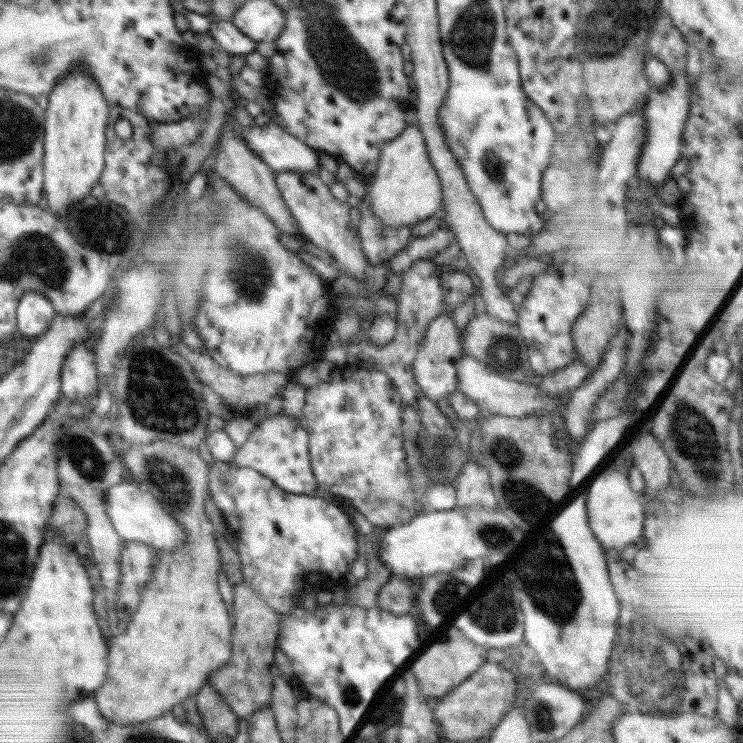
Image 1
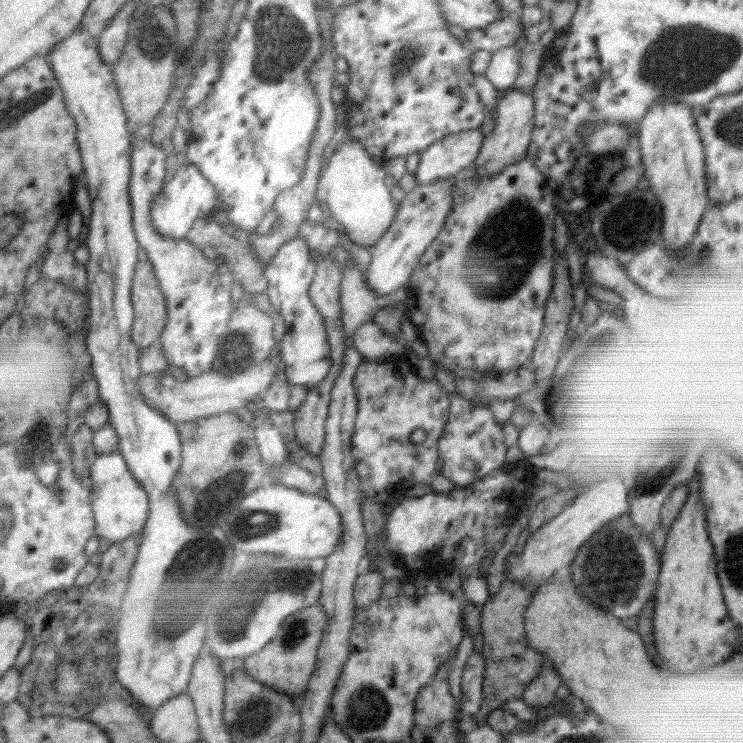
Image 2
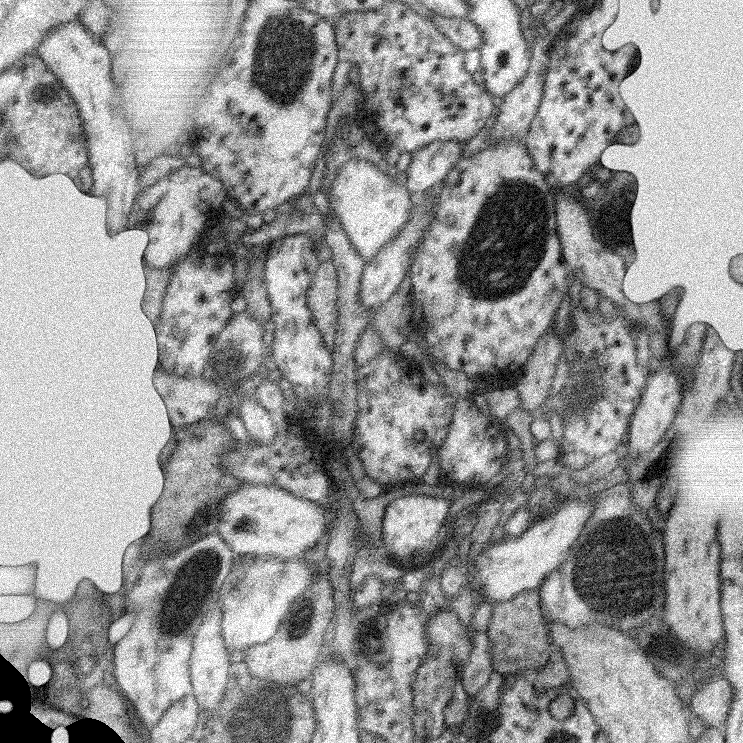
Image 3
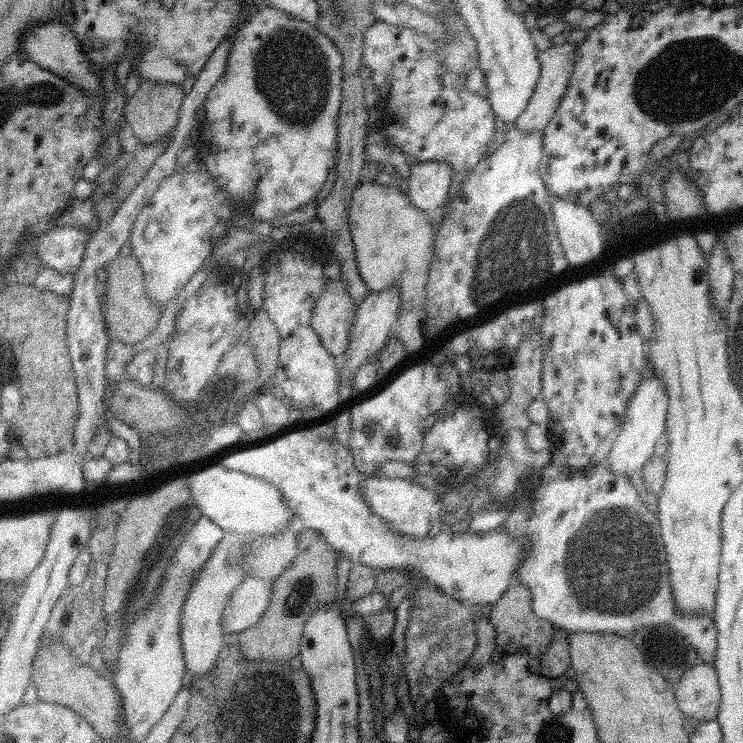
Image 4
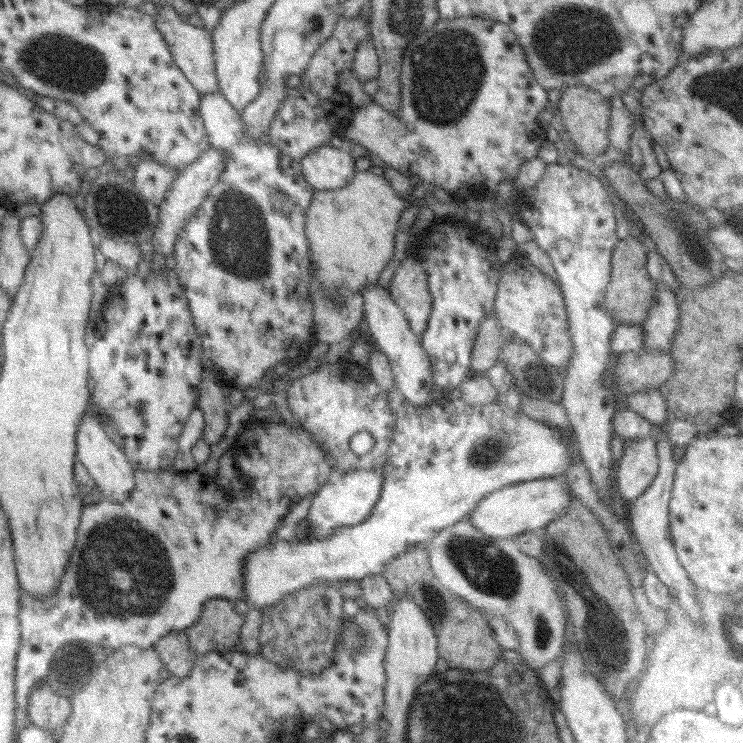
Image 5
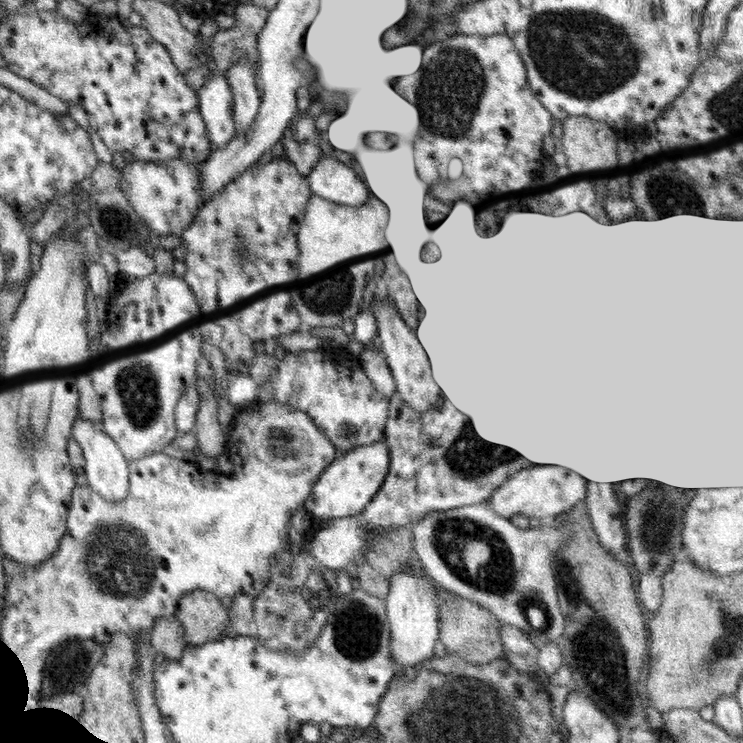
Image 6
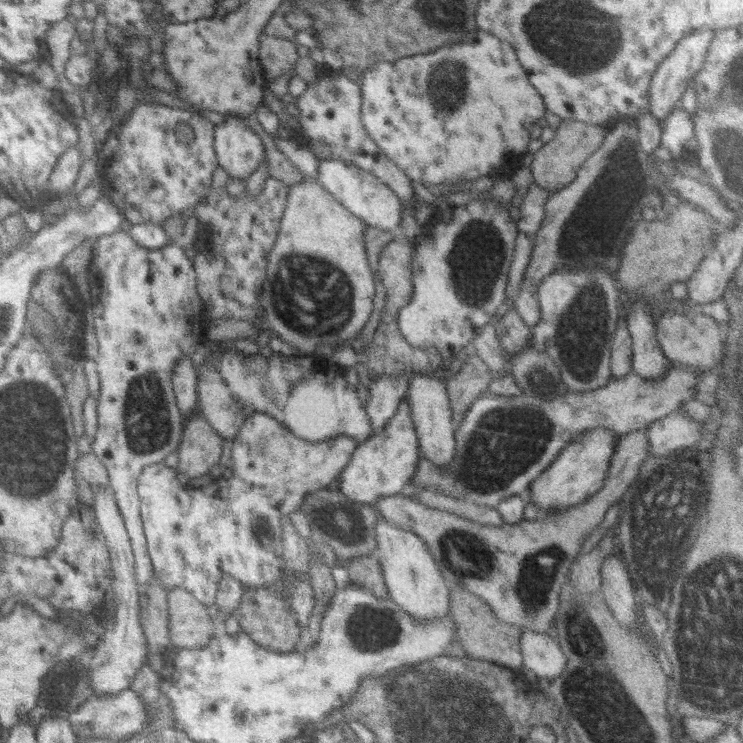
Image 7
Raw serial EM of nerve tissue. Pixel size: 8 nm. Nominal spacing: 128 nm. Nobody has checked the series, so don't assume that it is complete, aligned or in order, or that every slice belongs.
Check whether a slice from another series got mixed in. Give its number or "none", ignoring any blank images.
none

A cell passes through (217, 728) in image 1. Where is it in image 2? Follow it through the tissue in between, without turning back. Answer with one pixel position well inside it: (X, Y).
(538, 694)

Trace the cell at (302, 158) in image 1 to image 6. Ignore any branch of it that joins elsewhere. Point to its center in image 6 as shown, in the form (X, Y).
(331, 180)

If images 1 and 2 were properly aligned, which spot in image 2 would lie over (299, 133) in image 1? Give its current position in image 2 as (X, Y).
(446, 130)

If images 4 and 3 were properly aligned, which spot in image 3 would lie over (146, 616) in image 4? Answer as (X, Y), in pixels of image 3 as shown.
(151, 629)

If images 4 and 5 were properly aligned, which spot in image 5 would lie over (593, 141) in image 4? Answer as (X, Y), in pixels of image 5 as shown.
(157, 120)

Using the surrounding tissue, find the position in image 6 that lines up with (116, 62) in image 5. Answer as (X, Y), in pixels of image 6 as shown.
(118, 67)

